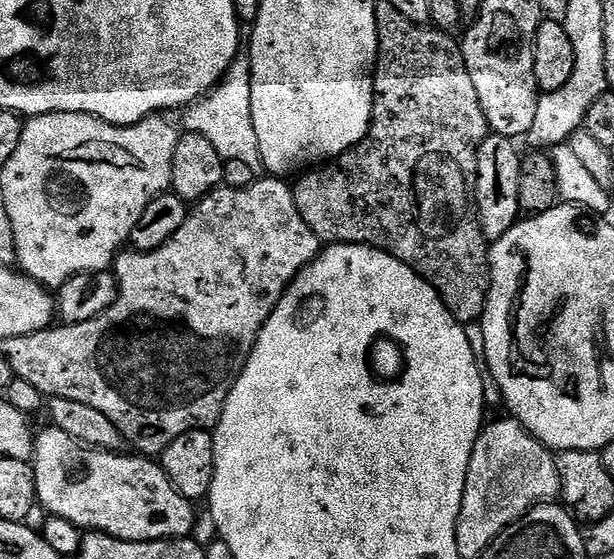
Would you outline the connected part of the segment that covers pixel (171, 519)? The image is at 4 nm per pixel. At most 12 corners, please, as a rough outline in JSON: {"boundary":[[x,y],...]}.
{"boundary":[[48,425],[30,460],[49,516],[122,541],[196,527],[159,462]]}

